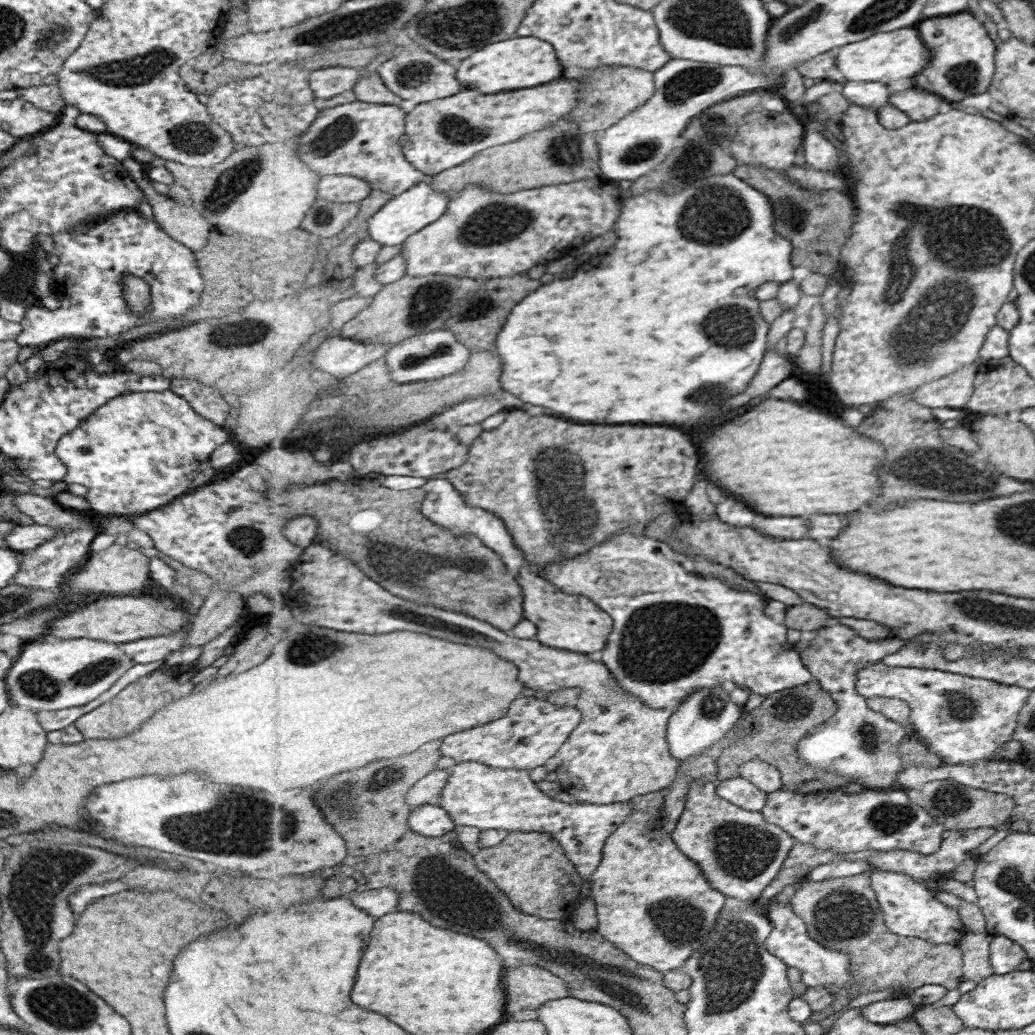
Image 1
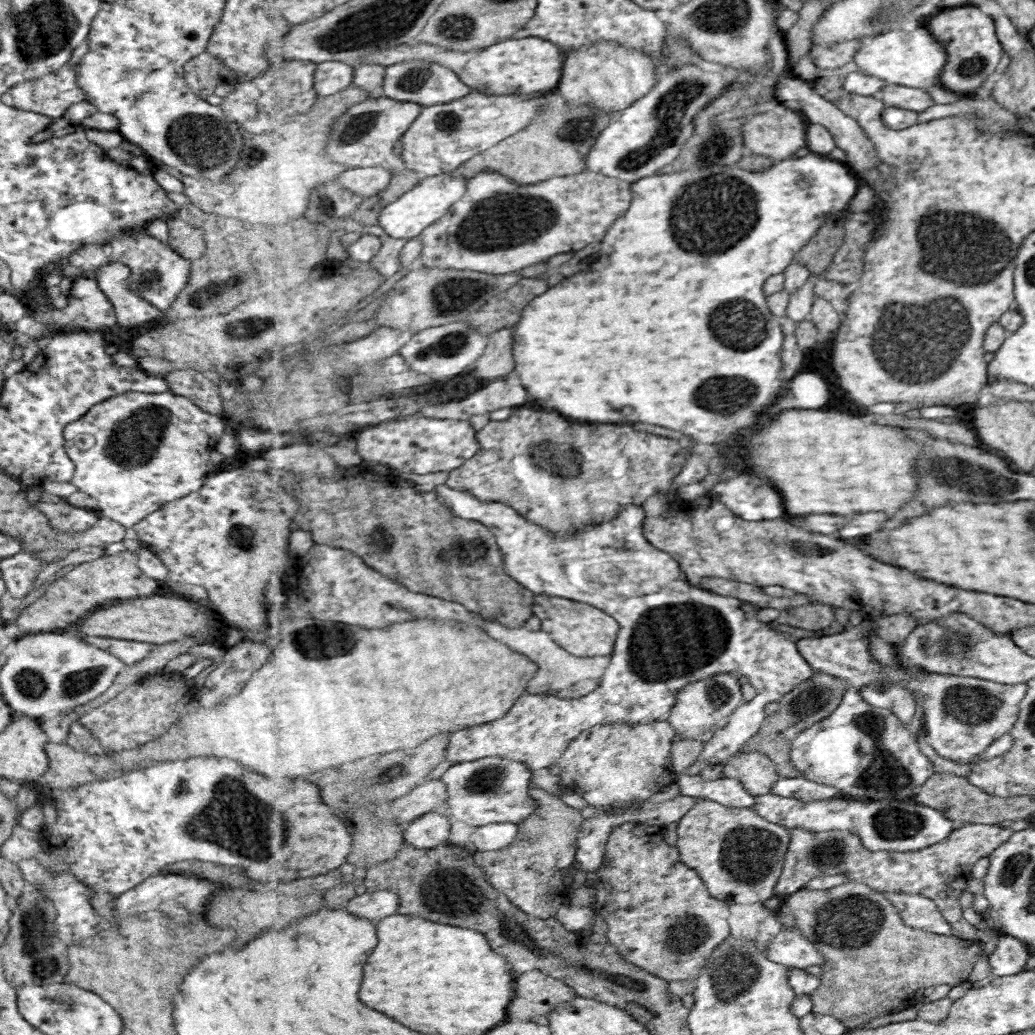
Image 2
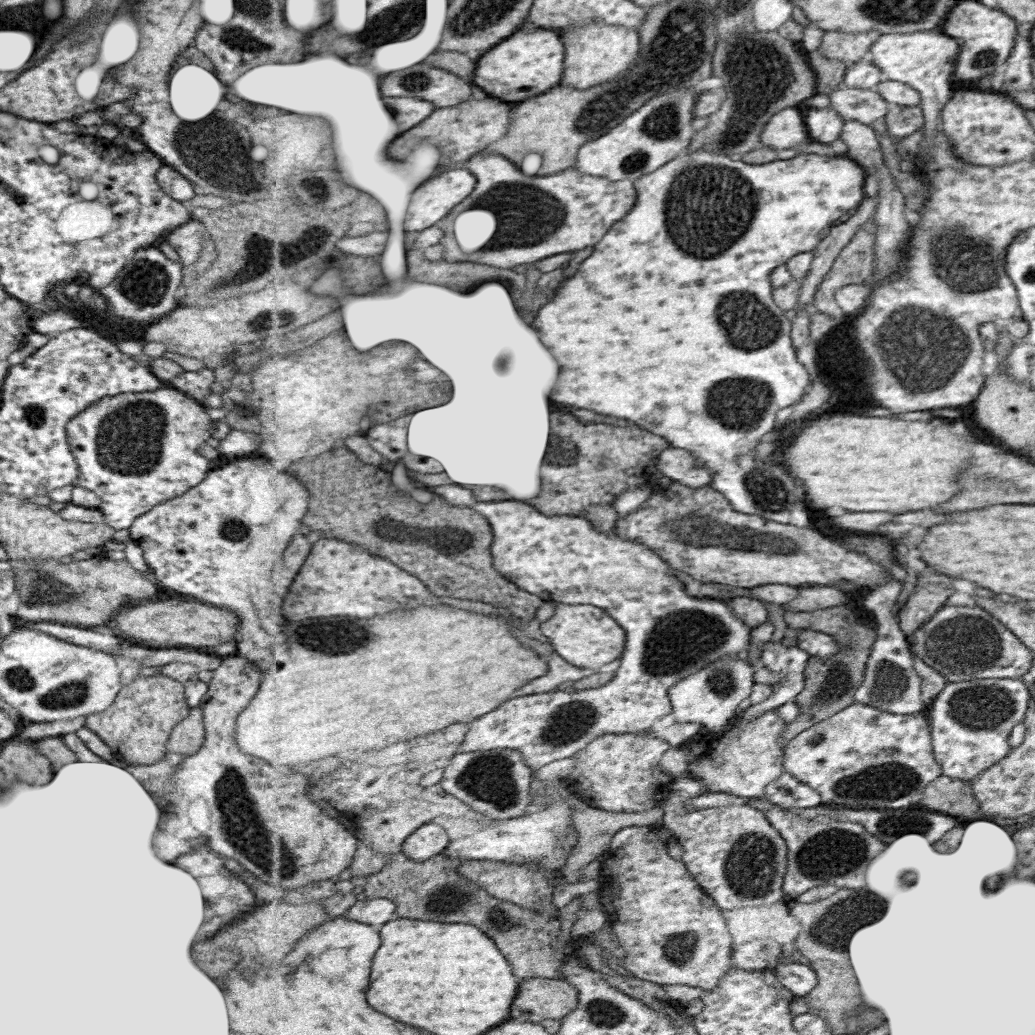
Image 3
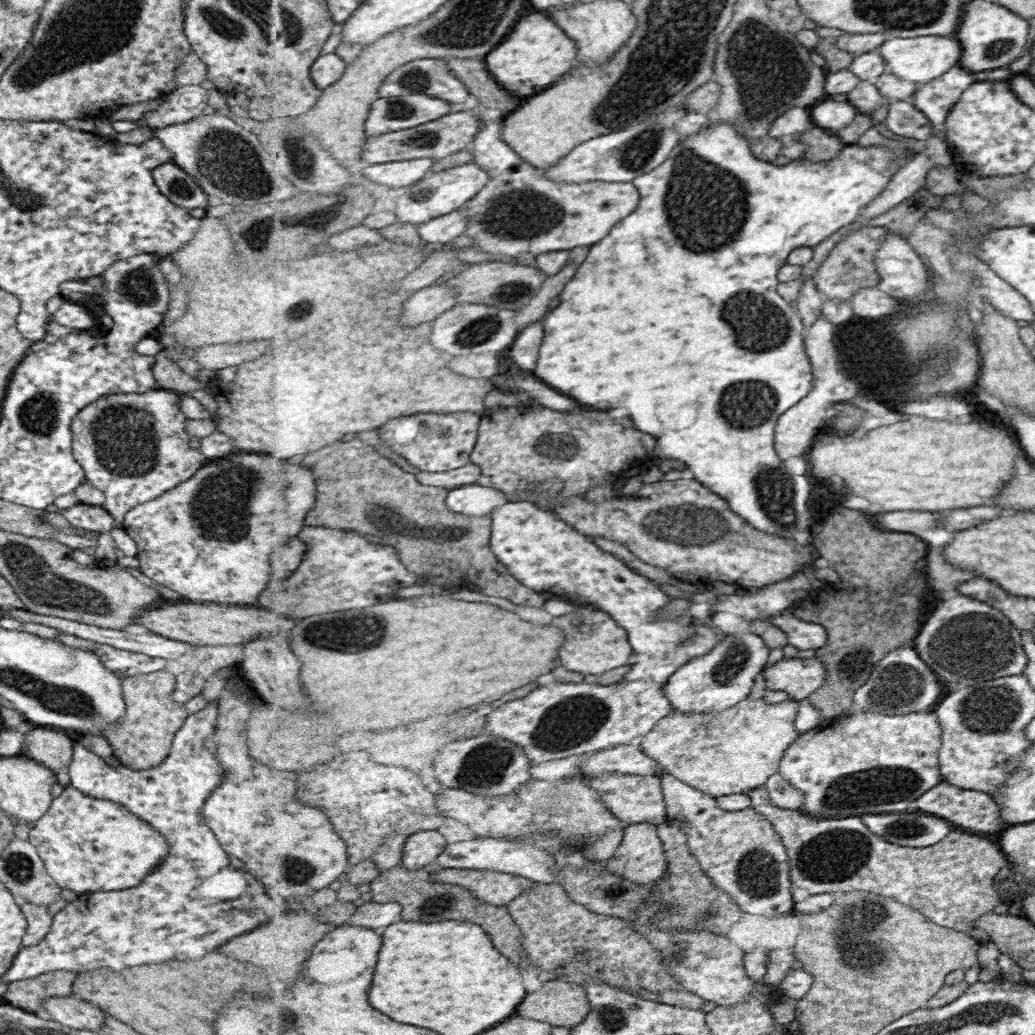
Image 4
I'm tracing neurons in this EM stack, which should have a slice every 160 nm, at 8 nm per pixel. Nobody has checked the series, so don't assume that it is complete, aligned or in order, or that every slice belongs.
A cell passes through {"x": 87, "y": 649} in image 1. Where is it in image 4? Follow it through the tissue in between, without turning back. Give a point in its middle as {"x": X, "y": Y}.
{"x": 54, "y": 686}

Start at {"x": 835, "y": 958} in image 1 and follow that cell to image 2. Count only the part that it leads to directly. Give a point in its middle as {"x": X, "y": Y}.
{"x": 790, "y": 947}

